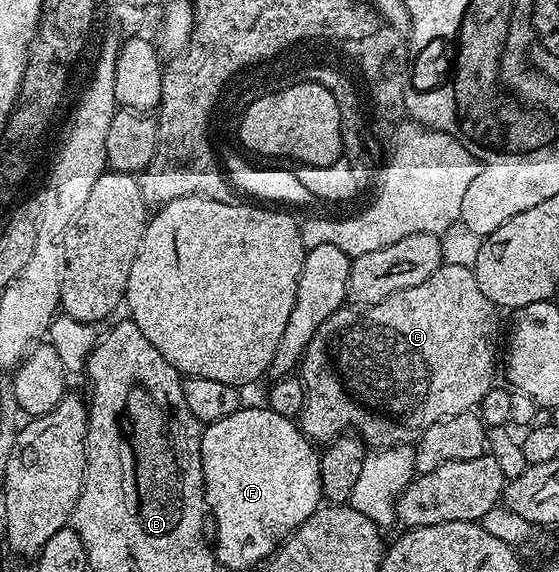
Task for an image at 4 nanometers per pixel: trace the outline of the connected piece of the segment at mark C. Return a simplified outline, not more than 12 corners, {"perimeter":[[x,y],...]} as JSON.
{"perimeter":[[475,270],[341,307],[300,356],[300,430],[415,444],[494,385]]}

